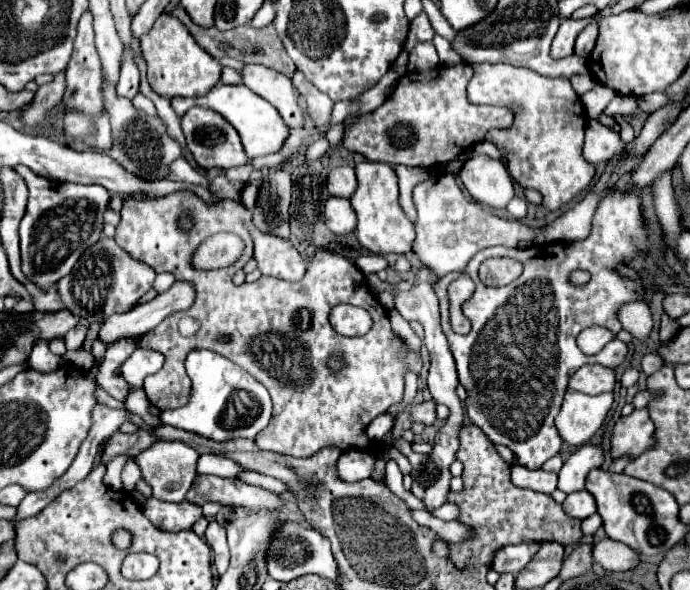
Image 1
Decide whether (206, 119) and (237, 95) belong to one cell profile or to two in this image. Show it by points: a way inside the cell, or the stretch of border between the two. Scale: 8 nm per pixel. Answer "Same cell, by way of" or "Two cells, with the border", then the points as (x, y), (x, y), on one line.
Two cells, with the border (180, 119), (193, 106), (202, 106), (218, 112), (235, 127), (235, 130), (237, 130), (238, 135), (241, 137), (246, 155), (251, 161)

